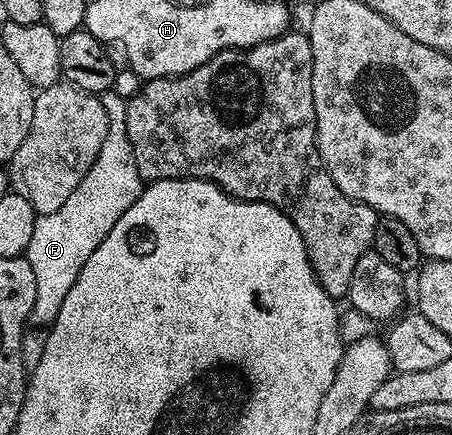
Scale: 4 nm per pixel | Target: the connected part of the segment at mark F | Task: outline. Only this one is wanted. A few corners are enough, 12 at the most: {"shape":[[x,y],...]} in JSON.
{"shape":[[99,95],[106,140],[58,212],[37,217],[30,322],[51,327],[82,264],[146,185],[127,101]]}

